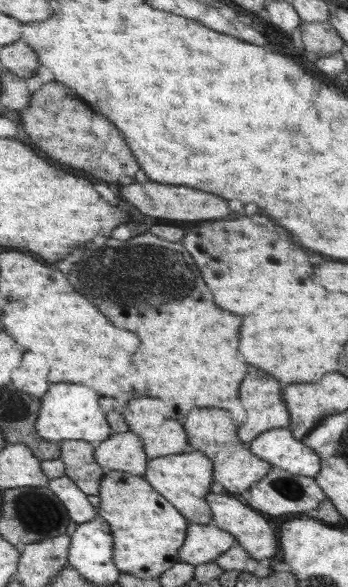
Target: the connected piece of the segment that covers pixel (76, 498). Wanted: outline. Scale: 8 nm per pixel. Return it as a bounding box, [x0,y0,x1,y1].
[47,475,97,525]

